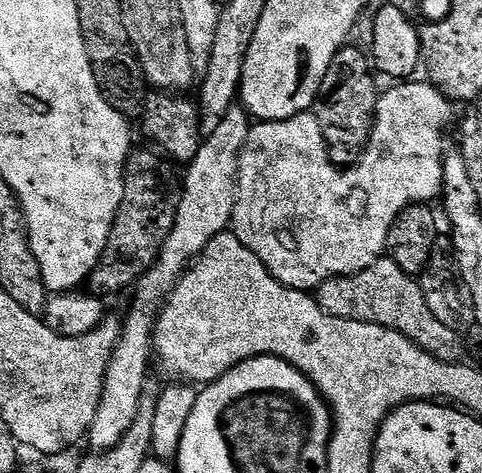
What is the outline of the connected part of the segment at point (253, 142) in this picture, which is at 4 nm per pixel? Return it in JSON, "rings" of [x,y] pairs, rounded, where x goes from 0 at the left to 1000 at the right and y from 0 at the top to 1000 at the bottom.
{"rings":[[[844,169],[834,178],[820,178],[813,190],[797,188],[786,203],[786,218],[778,230],[778,268],[770,273],[770,296],[761,304],[761,319],[753,332],[732,351],[705,355],[687,340],[674,288],[666,279],[666,262],[651,245],[651,239],[618,241],[600,254],[575,254],[573,258],[529,258],[521,268],[517,288],[508,296],[508,313],[496,332],[496,395],[488,416],[488,438],[479,459],[477,484],[550,558],[550,567],[566,581],[577,596],[591,600],[610,613],[633,613],[639,617],[660,615],[666,600],[685,588],[705,588],[749,575],[757,567],[772,562],[797,543],[807,490],[824,465],[824,457],[836,444],[846,444],[851,436],[871,431],[894,431],[919,408],[919,336],[923,315],[919,317],[919,273],[936,254],[938,218],[919,197],[896,182],[892,171],[861,173],[863,169]]]}

